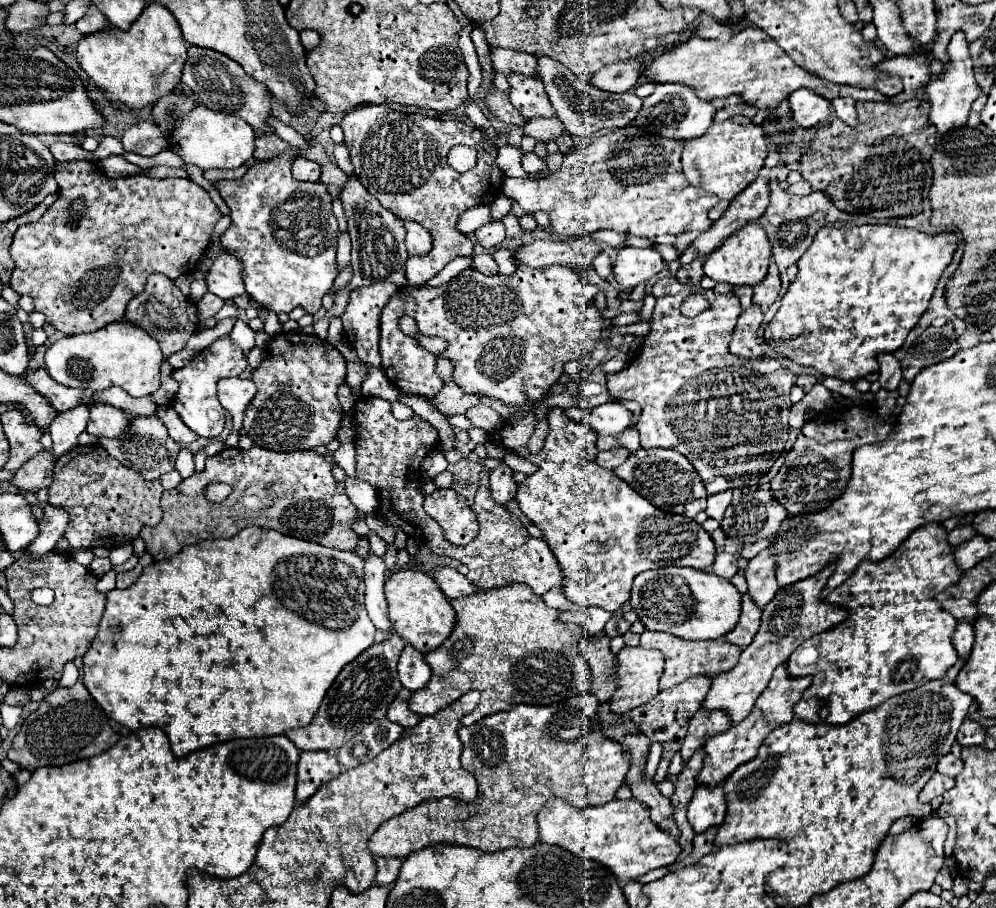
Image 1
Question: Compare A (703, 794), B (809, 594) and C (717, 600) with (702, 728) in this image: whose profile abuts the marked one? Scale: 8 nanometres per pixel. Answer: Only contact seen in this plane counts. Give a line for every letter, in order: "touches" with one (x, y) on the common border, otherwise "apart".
A: apart
B: touches (720, 710)
C: apart

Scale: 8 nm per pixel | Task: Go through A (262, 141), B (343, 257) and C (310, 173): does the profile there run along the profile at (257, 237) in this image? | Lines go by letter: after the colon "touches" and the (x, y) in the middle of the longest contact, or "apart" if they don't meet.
A: touches (280, 154)
B: touches (336, 251)
C: touches (298, 179)

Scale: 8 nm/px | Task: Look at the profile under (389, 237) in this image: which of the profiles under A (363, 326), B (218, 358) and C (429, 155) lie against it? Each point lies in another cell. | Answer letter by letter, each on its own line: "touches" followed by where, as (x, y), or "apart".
A: touches (366, 285)
B: apart
C: touches (375, 197)

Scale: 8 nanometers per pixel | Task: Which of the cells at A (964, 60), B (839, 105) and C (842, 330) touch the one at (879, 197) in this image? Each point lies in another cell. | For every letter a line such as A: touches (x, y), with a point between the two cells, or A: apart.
A: touches (929, 114)
B: touches (856, 118)
C: touches (927, 232)

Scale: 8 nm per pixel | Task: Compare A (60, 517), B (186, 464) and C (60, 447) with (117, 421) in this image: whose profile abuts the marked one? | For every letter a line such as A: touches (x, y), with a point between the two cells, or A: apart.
A: apart
B: apart
C: touches (87, 420)

